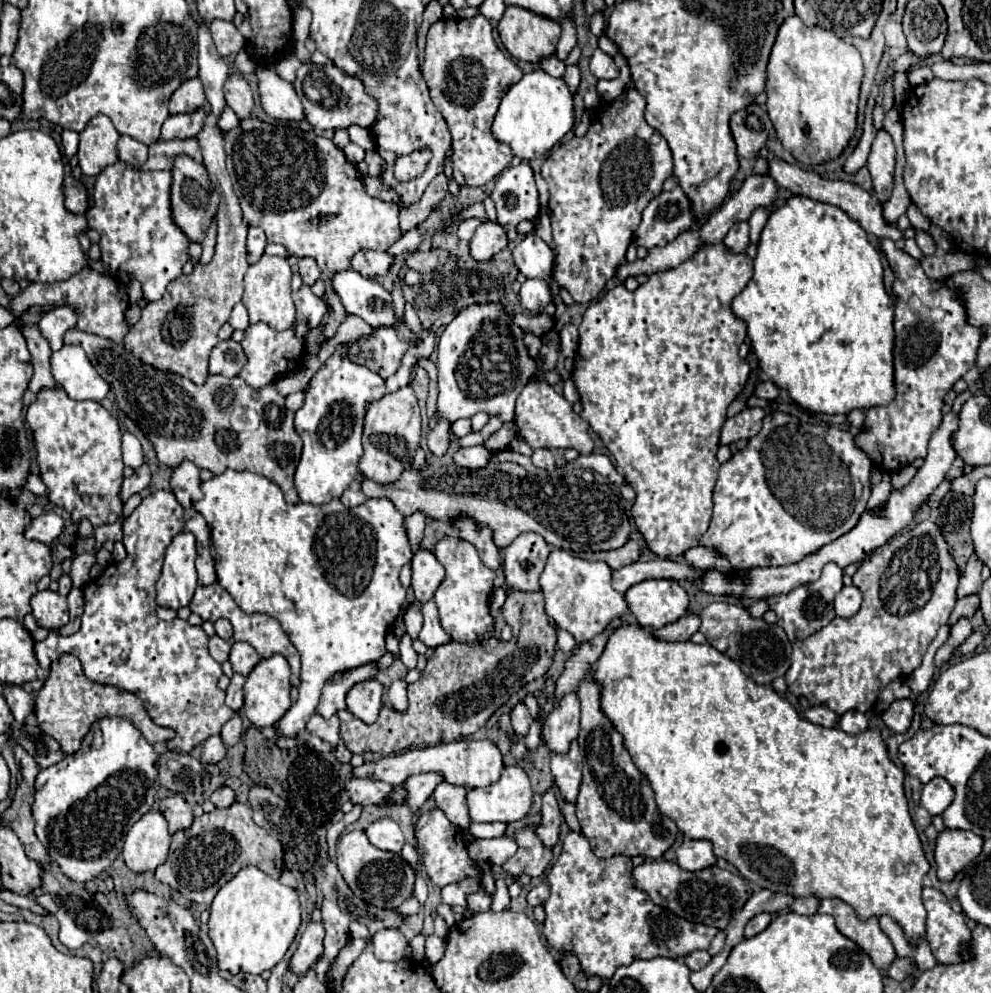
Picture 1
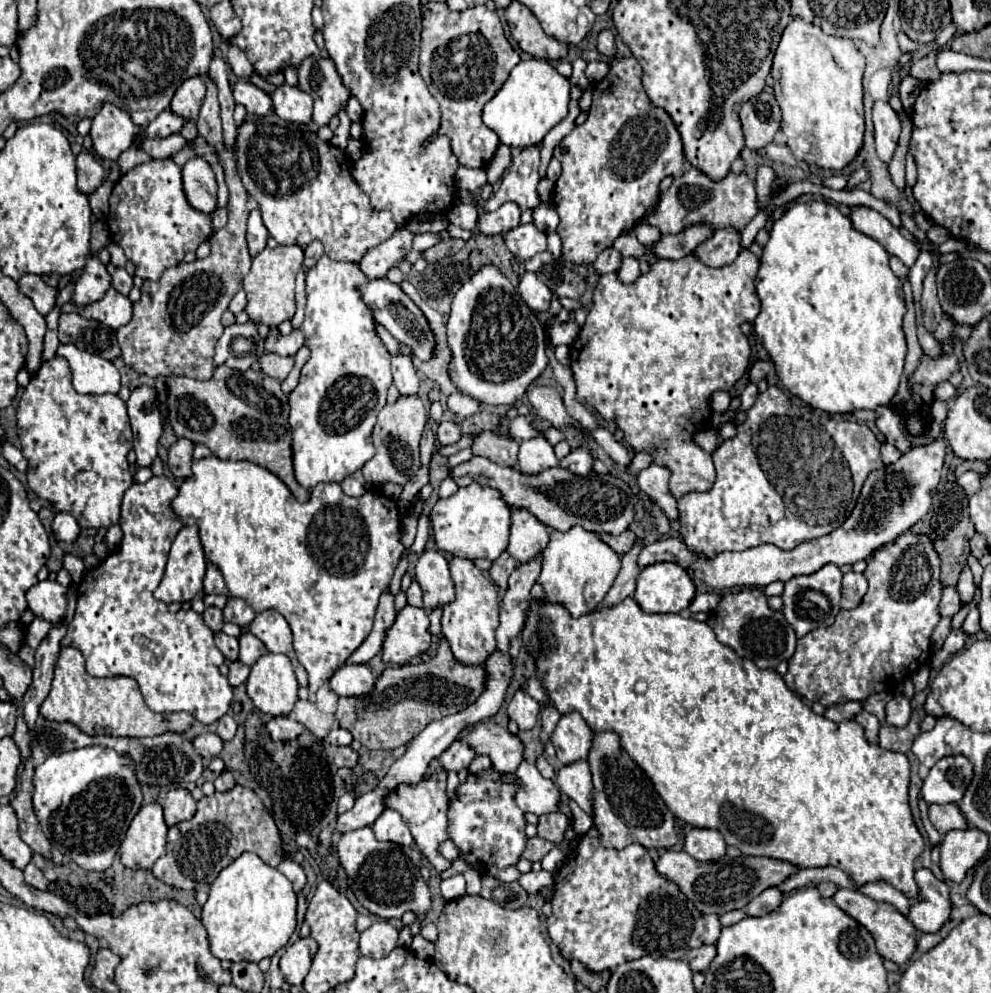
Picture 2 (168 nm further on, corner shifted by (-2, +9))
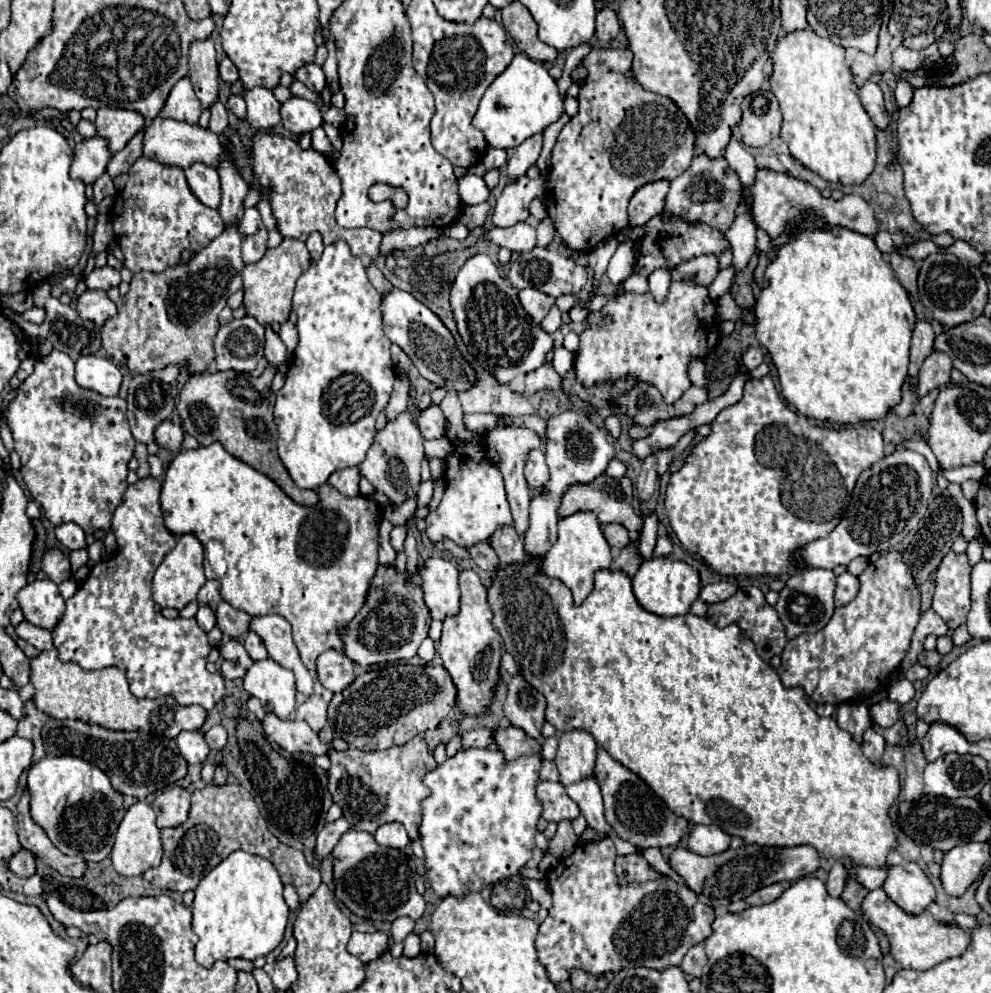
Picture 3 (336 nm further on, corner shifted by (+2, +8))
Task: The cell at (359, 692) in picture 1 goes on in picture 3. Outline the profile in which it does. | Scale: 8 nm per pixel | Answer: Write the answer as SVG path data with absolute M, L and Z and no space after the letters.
M329 649L317 657L317 679L323 687L337 693L353 683L353 667L353 661L347 659L341 651Z

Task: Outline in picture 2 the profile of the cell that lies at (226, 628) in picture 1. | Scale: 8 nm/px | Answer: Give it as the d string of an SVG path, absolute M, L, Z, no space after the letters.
M231 598L231 602L223 608L223 618L225 618L225 622L233 622L233 624L239 624L241 628L245 628L255 618L255 612L241 598Z

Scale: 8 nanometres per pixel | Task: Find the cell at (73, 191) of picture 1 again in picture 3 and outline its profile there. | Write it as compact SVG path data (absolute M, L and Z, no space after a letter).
M105 137L83 139L75 145L75 159L71 165L71 177L81 179L83 183L95 183L103 173L111 159L111 151L107 147Z

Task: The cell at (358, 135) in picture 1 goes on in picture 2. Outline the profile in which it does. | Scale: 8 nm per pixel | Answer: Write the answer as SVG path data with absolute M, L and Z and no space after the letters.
M351 96L351 98L349 98L349 102L347 102L347 114L349 114L351 122L361 122L363 108L361 108L361 104L357 102L357 98L355 98L355 96Z

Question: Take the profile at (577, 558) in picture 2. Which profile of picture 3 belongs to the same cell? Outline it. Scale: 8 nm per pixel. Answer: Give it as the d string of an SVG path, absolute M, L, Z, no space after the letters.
M577 511L573 515L559 519L559 539L543 557L541 569L545 575L563 581L573 591L573 599L579 605L591 593L595 571L607 569L609 565L611 565L611 551L609 543L603 537L597 515L593 511Z

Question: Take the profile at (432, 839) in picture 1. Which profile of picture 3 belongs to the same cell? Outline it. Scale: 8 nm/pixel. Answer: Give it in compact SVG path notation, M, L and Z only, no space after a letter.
M415 735L405 745L389 747L385 751L361 751L349 747L345 751L329 749L331 767L327 771L329 793L333 801L343 809L343 817L355 831L373 833L385 823L399 821L405 825L409 839L419 839L419 799L427 795L421 779L427 769L435 767L433 753L421 735Z

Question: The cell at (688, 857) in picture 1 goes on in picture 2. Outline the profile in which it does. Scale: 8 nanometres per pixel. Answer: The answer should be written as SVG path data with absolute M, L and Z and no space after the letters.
M693 828L685 836L685 852L699 862L713 862L725 856L725 842L717 830Z

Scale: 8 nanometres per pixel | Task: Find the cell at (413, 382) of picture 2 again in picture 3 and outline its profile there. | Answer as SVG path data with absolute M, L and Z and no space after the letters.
M397 375L395 389L391 393L389 405L385 407L387 421L393 421L399 413L403 413L409 407L409 377L407 375Z

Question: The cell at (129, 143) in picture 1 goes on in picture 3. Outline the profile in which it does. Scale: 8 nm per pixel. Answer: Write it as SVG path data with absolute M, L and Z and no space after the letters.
M155 117L147 127L145 127L145 135L143 135L143 157L159 161L163 165L169 167L181 167L187 169L193 163L205 163L207 167L217 169L219 161L223 155L229 155L233 159L233 165L237 167L237 155L235 155L235 147L231 143L229 137L225 137L225 141L219 139L219 133L213 133L211 129L203 129L201 125L191 125L185 121L175 121L175 119L167 119L167 117Z

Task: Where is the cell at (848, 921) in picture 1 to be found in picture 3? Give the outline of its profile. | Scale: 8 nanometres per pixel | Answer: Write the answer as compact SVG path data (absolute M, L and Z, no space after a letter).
M875 889L865 897L863 913L871 925L879 927L887 935L887 939L891 943L891 955L905 969L917 969L917 971L931 969L933 965L937 965L945 959L963 955L971 943L971 935L965 929L961 929L959 925L937 921L929 913L929 909L925 909L923 913L915 913L915 915L907 913L897 903L893 903L883 889Z

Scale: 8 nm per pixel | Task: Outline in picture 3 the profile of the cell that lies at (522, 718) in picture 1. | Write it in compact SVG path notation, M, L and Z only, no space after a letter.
M515 675L511 679L503 711L513 727L519 727L527 731L527 735L539 739L545 723L545 707L545 697L537 689L533 689L521 675Z

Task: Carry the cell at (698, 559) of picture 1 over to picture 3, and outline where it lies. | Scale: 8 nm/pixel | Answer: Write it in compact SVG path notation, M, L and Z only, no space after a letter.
M689 431L687 435L681 437L681 441L679 441L675 447L671 447L671 449L661 449L659 455L657 455L657 473L663 475L663 473L669 469L669 465L673 463L673 459L681 457L683 451L693 443L693 439L695 439L695 431Z

